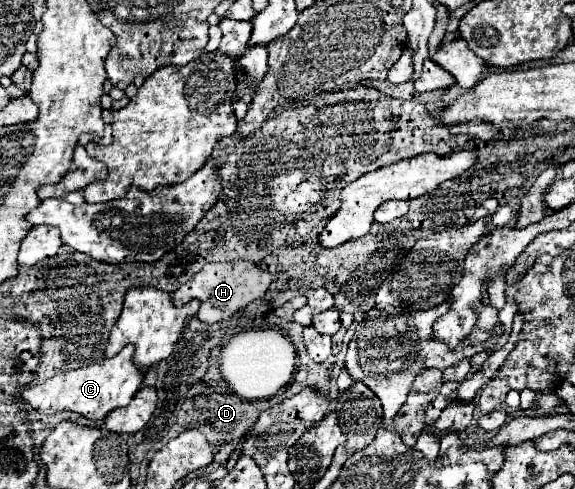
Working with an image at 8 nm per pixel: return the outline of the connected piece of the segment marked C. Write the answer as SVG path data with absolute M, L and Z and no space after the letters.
M127 344L113 358L99 360L99 362L89 364L85 368L77 368L77 370L67 370L67 372L55 374L53 378L45 380L43 384L27 388L21 396L35 410L45 412L45 414L71 410L71 412L79 412L85 418L93 418L93 420L105 418L111 410L127 406L131 402L131 398L135 396L135 392L143 384L143 372L141 372L139 366L135 366L133 352L135 352L135 348L131 344Z

